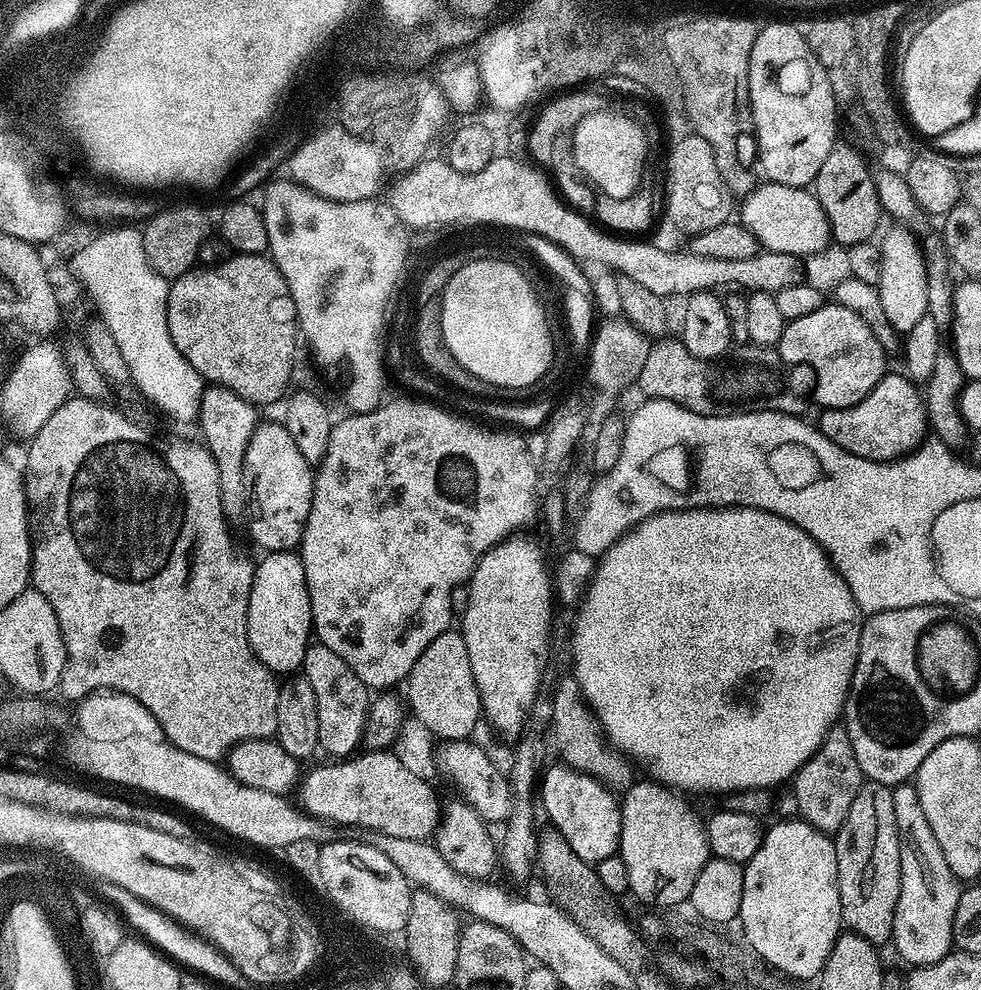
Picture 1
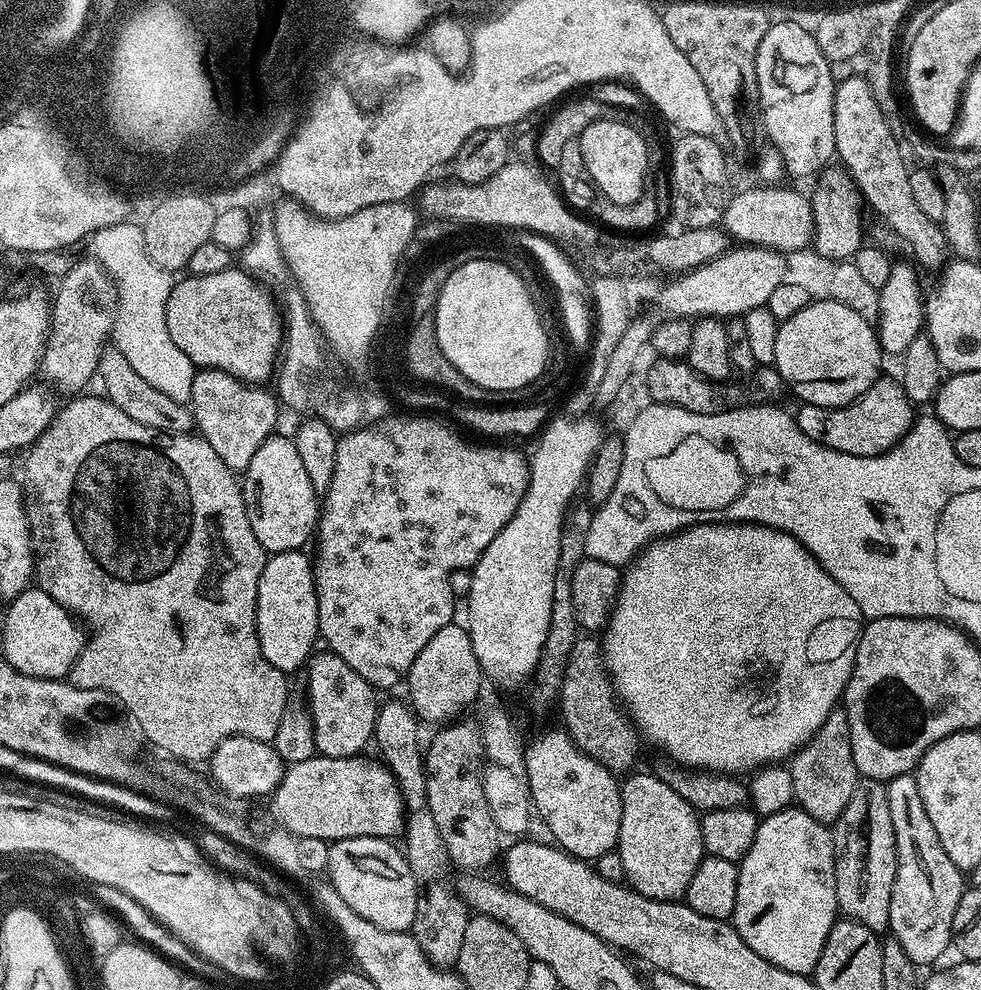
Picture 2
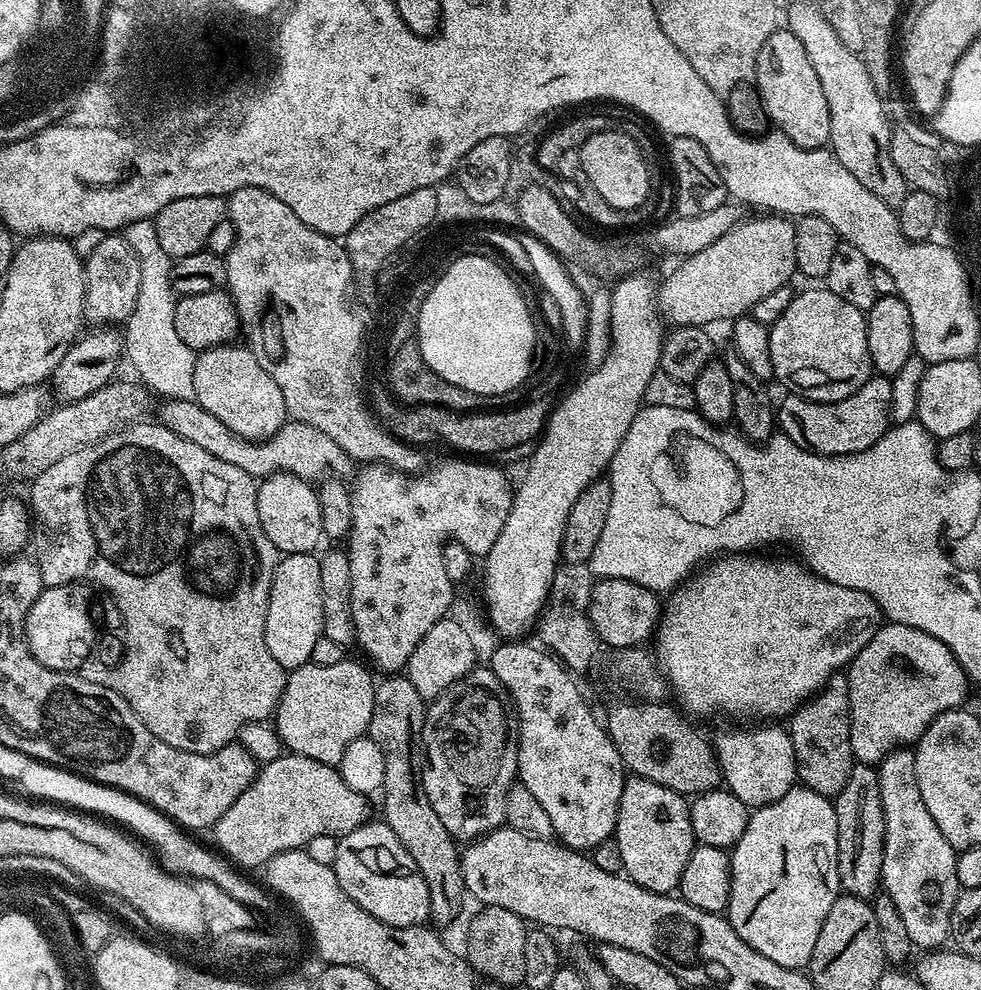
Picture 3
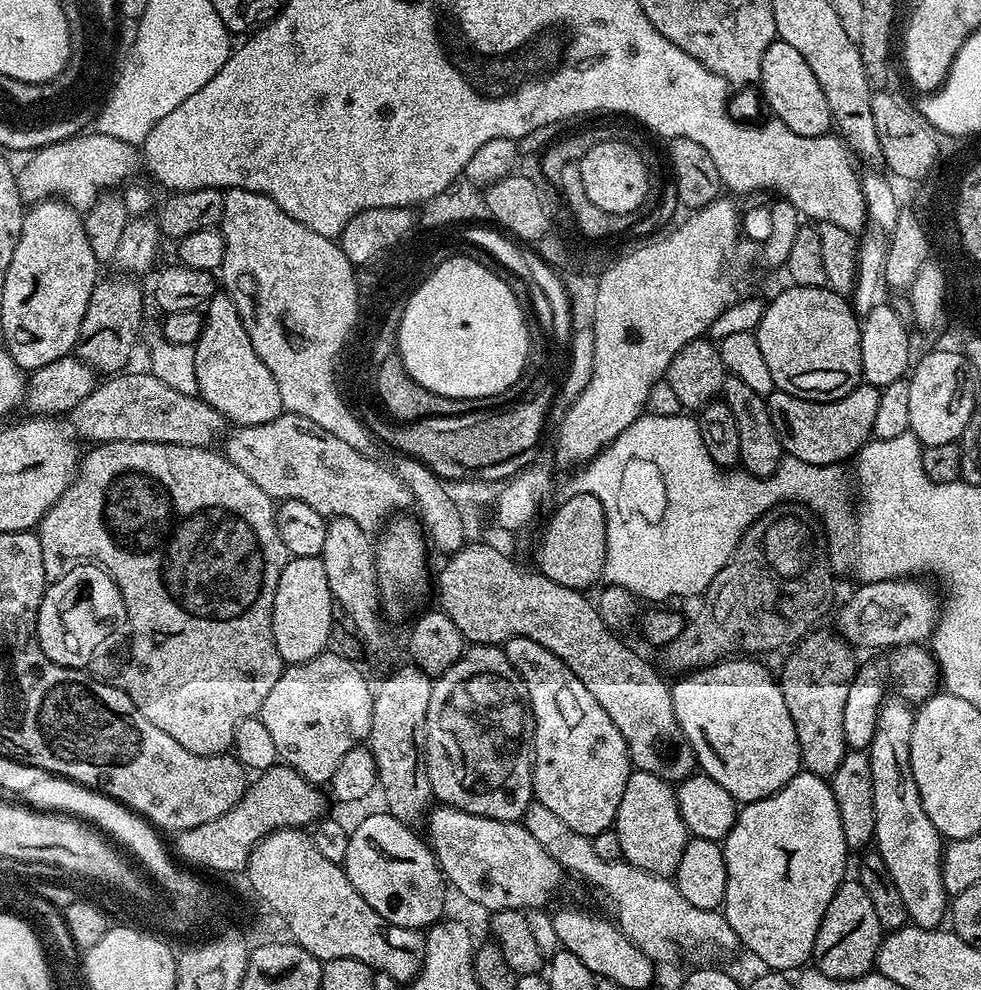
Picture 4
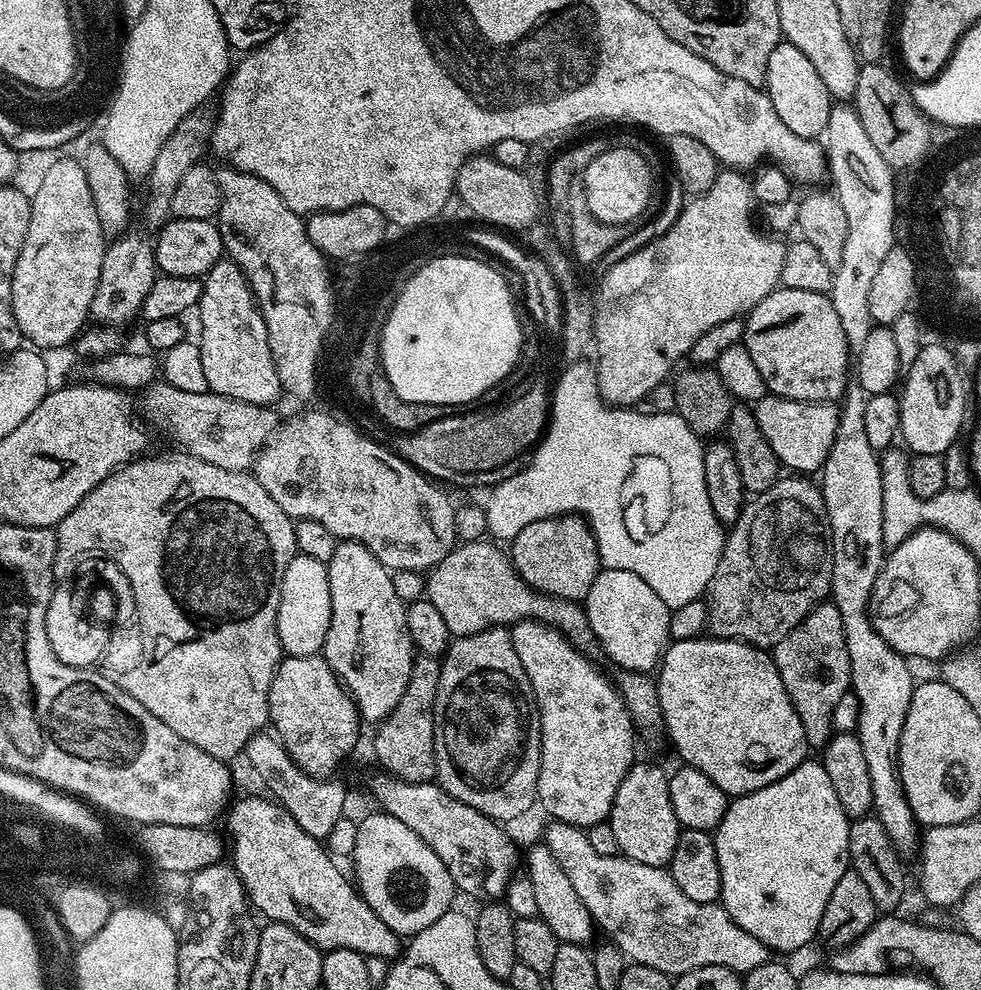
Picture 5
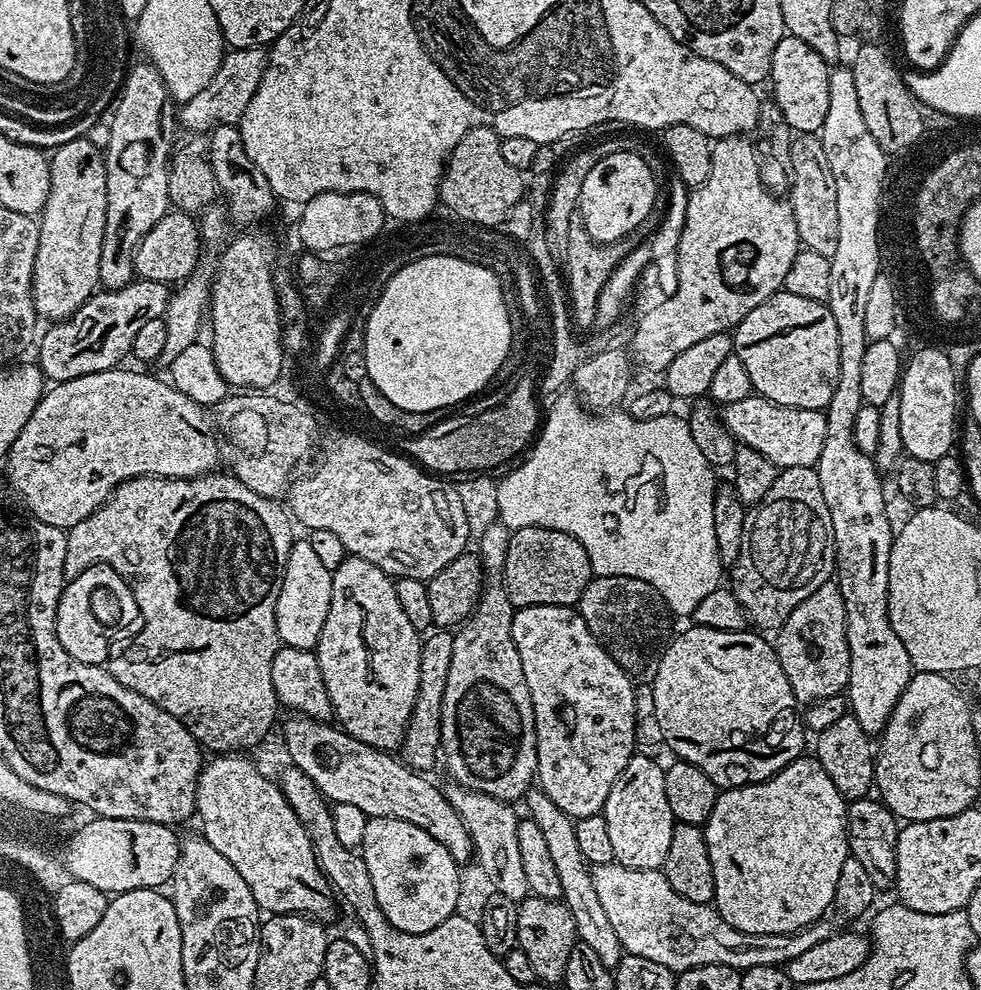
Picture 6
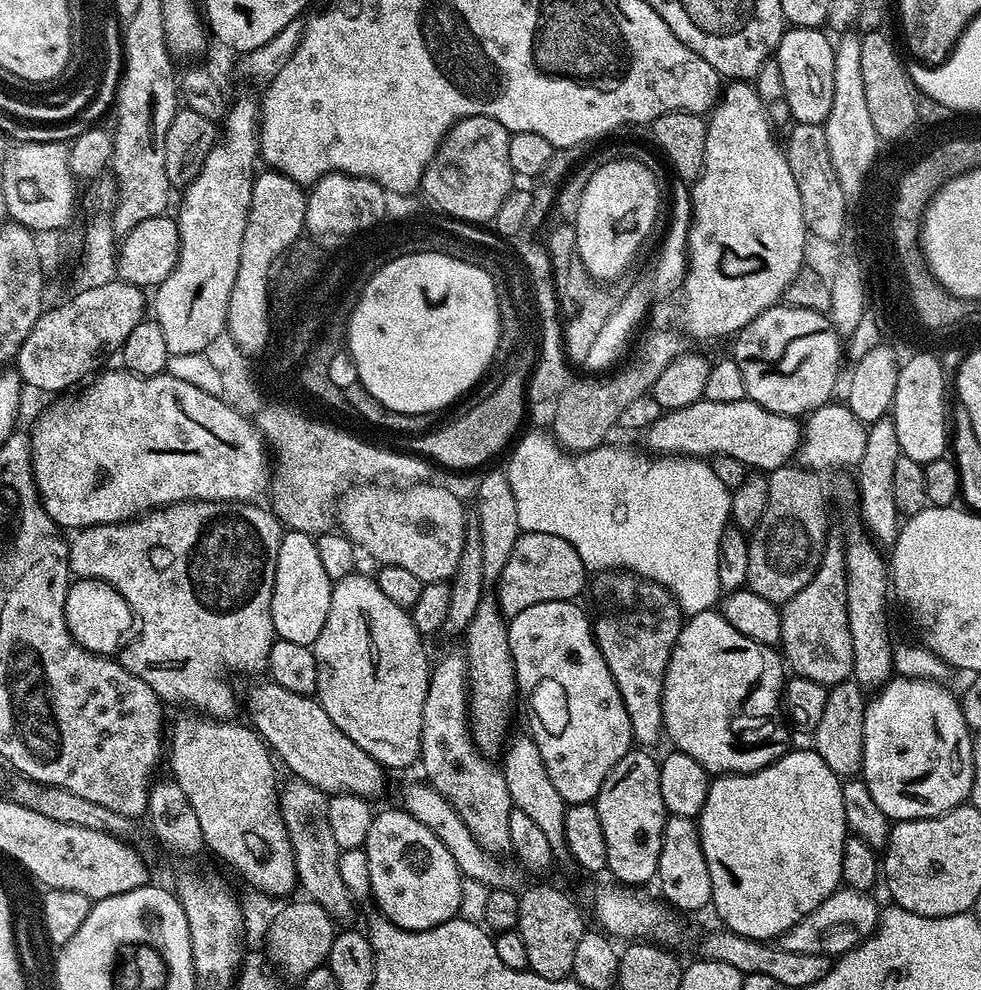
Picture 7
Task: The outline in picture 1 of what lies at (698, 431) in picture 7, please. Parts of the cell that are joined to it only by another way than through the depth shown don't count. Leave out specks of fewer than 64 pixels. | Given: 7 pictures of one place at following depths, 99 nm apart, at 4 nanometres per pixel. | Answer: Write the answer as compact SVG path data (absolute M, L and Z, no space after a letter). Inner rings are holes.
M885 374L858 402L849 408L825 408L819 414L820 433L850 454L867 460L898 460L916 451L929 431L921 389L907 375ZM925 432L925 433L924 433Z

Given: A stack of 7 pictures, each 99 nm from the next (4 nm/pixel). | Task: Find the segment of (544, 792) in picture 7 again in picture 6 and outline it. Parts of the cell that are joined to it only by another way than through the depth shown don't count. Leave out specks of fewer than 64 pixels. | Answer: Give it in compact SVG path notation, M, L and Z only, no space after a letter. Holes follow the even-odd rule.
M539 786L533 787L529 791L526 803L528 803L527 815L534 822L538 822L538 827L542 829L542 835L546 837L554 866L558 869L560 895L562 902L568 907L574 918L577 941L590 946L590 950L594 950L594 954L598 954L602 966L614 970L619 966L621 958L626 953L622 942L618 942L618 934L614 934L612 923L606 919L606 913L602 910L602 902L598 902L598 894L594 891L590 865L582 858L582 850L578 850L572 817L562 814L562 810L558 810L558 806L554 806L554 802L550 802L550 798L546 798L546 794Z

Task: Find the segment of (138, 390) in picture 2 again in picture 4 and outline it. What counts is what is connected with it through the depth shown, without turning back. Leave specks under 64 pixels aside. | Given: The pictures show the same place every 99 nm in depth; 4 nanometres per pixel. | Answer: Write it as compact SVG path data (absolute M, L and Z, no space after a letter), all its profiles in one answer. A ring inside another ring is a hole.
M284 412L278 418L258 426L233 427L227 433L223 444L228 461L238 466L238 470L242 470L242 474L246 474L246 478L250 478L250 482L254 482L258 490L271 496L273 501L304 502L319 516L352 520L363 532L369 534L383 529L389 517L396 514L391 512L413 503L410 490L396 477L395 471L389 465L387 468L386 465L371 460L373 457L369 453L354 450L354 446L346 446L342 438L334 438L334 434L322 430L322 426L310 422L310 418L302 418L293 412Z

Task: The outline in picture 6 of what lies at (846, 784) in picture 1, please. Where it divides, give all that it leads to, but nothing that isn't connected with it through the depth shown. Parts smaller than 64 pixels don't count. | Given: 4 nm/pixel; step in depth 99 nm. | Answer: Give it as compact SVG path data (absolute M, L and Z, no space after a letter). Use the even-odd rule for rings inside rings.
M835 579L826 581L806 602L801 602L790 610L790 618L775 633L774 647L778 654L778 662L782 662L782 670L786 670L786 682L790 682L790 690L794 690L797 701L807 706L816 700L839 696L847 689L850 678L850 646L846 642L846 610L842 602L842 590Z

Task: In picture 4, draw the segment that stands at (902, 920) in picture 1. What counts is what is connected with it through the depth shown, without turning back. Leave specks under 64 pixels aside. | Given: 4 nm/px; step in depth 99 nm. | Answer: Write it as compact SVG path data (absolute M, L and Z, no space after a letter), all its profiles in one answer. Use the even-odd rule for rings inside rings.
M899 698L885 699L880 705L874 738L866 751L874 778L874 814L876 815L875 851L879 852L894 886L906 902L908 919L918 928L940 928L950 912L950 897L942 882L942 837L926 818L918 786L910 770L910 734L913 709Z

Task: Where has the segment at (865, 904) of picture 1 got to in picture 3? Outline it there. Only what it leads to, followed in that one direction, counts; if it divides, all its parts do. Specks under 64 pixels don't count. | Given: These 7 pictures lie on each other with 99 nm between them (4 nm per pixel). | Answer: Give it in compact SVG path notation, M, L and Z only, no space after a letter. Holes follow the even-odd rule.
M853 763L846 786L834 798L838 818L838 874L847 895L871 901L881 891L884 857L884 811L880 793L880 774L873 765Z

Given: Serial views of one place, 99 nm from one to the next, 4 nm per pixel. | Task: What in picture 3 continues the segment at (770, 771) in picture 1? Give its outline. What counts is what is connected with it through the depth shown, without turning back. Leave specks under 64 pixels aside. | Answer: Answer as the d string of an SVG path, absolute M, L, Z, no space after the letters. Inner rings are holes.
M724 554L713 559L699 574L679 585L665 599L660 613L660 623L654 637L654 655L661 672L668 680L671 695L676 695L675 703L679 705L689 717L712 716L715 712L725 712L728 716L764 716L760 718L780 718L776 716L791 717L792 713L806 700L812 699L824 684L837 675L841 670L847 669L852 659L874 638L876 631L882 623L882 613L878 602L870 598L870 594L862 594L862 590L838 588L828 580L823 580L815 572L809 570L803 563L795 564L792 560L767 560L764 554Z

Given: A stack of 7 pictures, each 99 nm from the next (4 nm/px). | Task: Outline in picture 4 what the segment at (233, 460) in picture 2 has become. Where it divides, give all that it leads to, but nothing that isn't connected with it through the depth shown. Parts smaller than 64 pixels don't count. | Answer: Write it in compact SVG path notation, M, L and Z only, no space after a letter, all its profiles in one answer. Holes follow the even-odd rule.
M226 294L213 296L202 319L204 328L194 345L194 374L198 374L199 399L236 426L258 426L278 418L282 414L278 386L274 386L274 378L270 370L266 370L262 358L254 354L250 334L246 334L246 326L231 298Z

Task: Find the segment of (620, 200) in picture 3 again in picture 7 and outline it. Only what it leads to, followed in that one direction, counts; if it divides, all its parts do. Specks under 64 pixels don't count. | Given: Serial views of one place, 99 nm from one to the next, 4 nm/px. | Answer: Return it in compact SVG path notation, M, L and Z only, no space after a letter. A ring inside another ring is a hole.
M630 160L598 166L583 191L578 209L575 255L597 282L616 280L632 264L636 251L656 224L660 212L660 184L657 173Z

